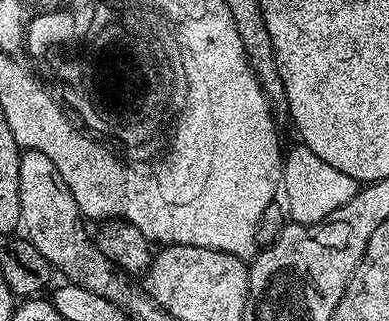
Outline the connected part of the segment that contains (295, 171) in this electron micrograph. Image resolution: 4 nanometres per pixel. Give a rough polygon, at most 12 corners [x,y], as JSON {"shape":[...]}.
{"shape":[[301,142],[283,159],[295,225],[329,218],[358,191]]}

